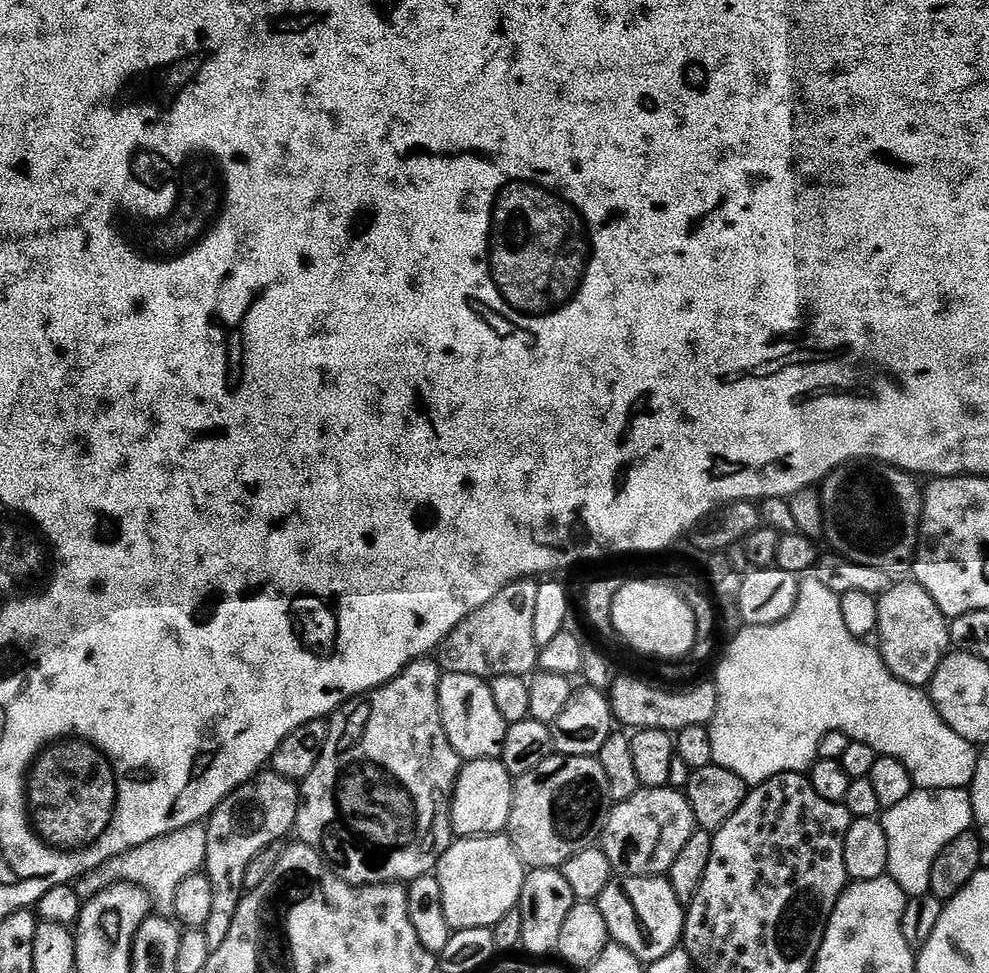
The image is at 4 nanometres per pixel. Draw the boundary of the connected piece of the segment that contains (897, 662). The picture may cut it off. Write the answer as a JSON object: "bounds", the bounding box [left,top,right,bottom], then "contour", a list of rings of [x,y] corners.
{"bounds":[876,582,950,688],"contour":[[[909,582],[909,584],[893,583],[891,589],[877,599],[878,606],[878,626],[876,632],[880,636],[878,651],[884,660],[884,664],[902,682],[906,682],[912,688],[924,688],[931,685],[934,674],[938,666],[950,651],[950,641],[948,638],[949,617],[942,614],[942,610],[930,598],[930,594],[921,584]]]}

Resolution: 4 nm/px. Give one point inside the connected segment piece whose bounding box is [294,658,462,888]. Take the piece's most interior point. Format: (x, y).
(393, 745)

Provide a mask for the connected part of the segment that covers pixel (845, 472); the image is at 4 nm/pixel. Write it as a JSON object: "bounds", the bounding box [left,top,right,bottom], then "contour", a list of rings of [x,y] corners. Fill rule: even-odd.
{"bounds":[819,464,924,569],"contour":[[[887,464],[845,466],[831,472],[819,489],[827,547],[862,566],[887,569],[890,564],[911,561],[916,554],[920,516],[924,513],[922,488],[916,483],[913,473]]]}

